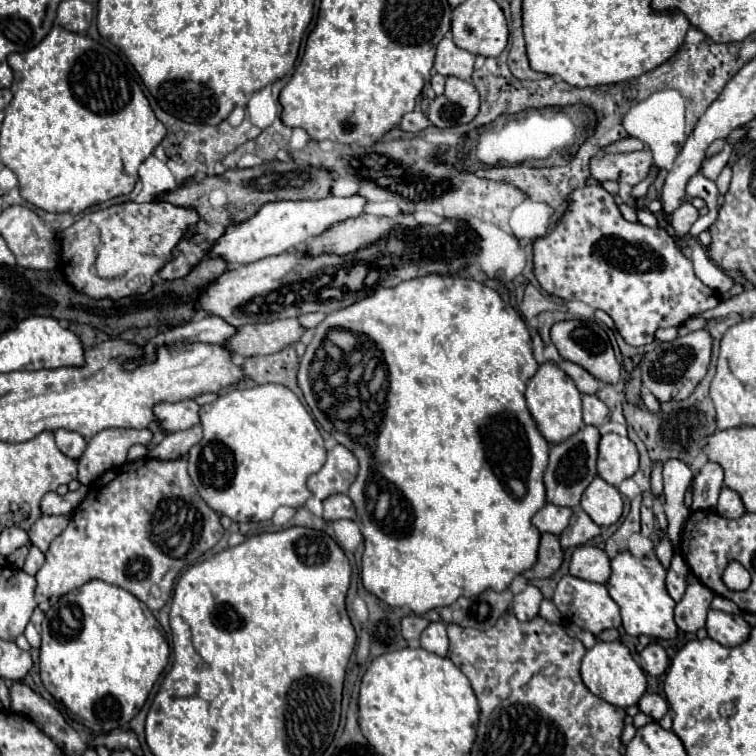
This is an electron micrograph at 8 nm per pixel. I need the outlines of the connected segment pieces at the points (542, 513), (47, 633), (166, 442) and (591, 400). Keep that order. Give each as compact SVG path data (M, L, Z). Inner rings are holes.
M547 503L543 509L539 509L531 523L539 529L539 533L551 533L551 535L559 535L567 523L569 523L569 517L571 517L571 509L567 507L557 507L557 505L551 505Z
M93 579L89 583L85 583L83 587L55 599L51 603L51 609L45 613L45 621L43 621L43 641L41 641L41 681L45 685L45 689L59 701L65 705L67 713L71 715L73 721L89 727L93 733L109 733L111 729L119 729L119 727L125 727L137 713L139 709L145 705L147 697L149 697L149 691L153 687L153 683L159 679L159 675L163 673L165 665L169 661L169 643L165 641L165 637L159 633L157 629L157 619L153 617L153 613L147 609L145 603L141 603L137 597L133 597L131 593L127 593L125 589L117 587L117 585L109 585L105 581L99 581L99 579Z
M193 425L191 429L169 433L159 445L155 445L147 457L151 459L179 459L189 453L189 449L201 441L201 425Z
M583 395L583 421L587 425L601 427L609 419L607 405L595 395Z

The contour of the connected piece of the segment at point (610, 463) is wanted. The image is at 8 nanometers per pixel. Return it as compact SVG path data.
M607 433L601 437L597 459L597 471L601 479L611 483L613 487L619 487L621 481L633 477L637 469L639 469L639 453L627 437L615 433Z

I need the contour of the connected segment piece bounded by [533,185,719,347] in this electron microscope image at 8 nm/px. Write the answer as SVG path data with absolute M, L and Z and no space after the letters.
M587 185L573 191L567 199L567 211L561 221L551 233L533 243L533 275L549 295L563 297L565 301L577 299L593 309L603 309L615 321L621 337L635 347L653 343L653 335L659 327L677 327L691 315L713 309L719 303L719 295L695 277L693 265L681 253L675 237L671 237L663 227L653 229L625 221L613 195L599 185Z

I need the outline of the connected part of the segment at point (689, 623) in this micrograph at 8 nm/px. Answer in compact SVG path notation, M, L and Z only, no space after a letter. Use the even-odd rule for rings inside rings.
M687 575L687 591L675 605L675 623L685 633L695 633L705 627L705 617L715 593L707 589L697 577Z

